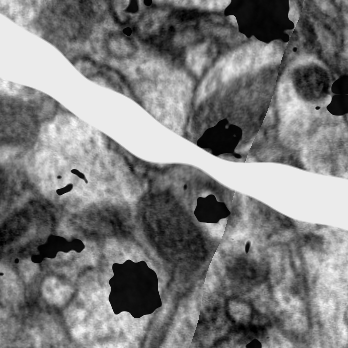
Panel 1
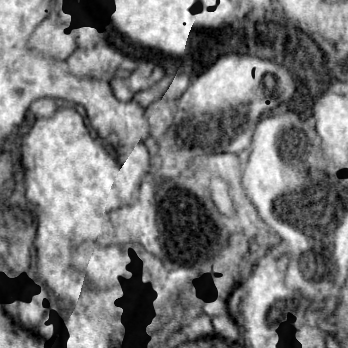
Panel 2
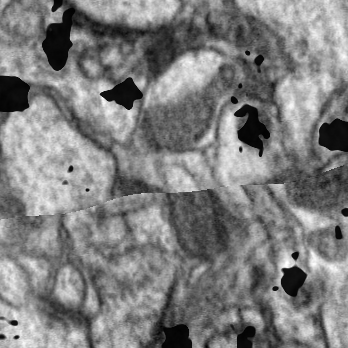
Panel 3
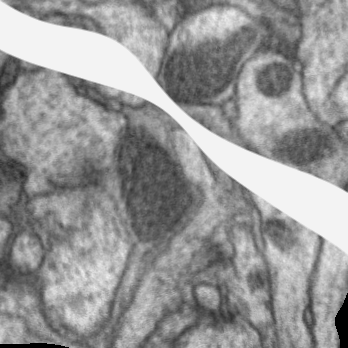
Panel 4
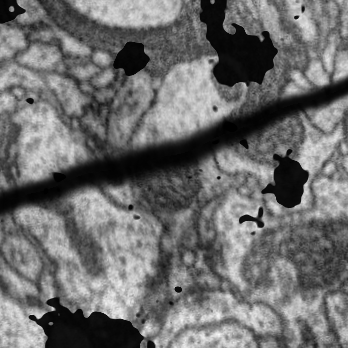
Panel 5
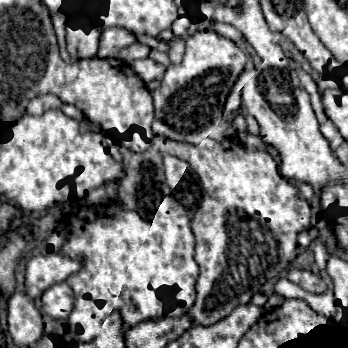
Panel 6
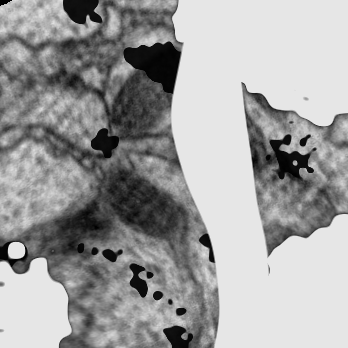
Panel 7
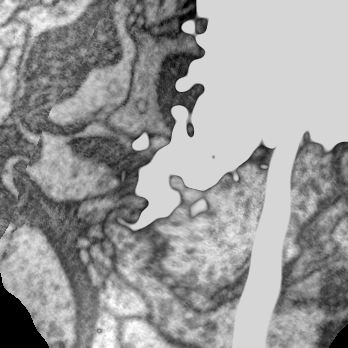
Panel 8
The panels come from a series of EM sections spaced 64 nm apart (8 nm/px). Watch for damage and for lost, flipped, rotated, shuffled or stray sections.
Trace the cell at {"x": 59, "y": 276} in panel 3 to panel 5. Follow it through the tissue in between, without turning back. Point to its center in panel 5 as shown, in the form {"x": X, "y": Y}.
{"x": 21, "y": 256}

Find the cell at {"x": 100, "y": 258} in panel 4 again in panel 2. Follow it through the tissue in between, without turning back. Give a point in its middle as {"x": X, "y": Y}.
{"x": 87, "y": 340}

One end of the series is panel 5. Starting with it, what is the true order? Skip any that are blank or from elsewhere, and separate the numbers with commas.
5, 8, 2, 3, 4, 1, 7, 6

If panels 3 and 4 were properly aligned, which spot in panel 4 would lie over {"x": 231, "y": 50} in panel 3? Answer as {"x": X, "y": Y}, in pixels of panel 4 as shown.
{"x": 255, "y": 9}

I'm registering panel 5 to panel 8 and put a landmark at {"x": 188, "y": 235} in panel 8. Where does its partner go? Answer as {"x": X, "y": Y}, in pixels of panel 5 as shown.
{"x": 64, "y": 146}

